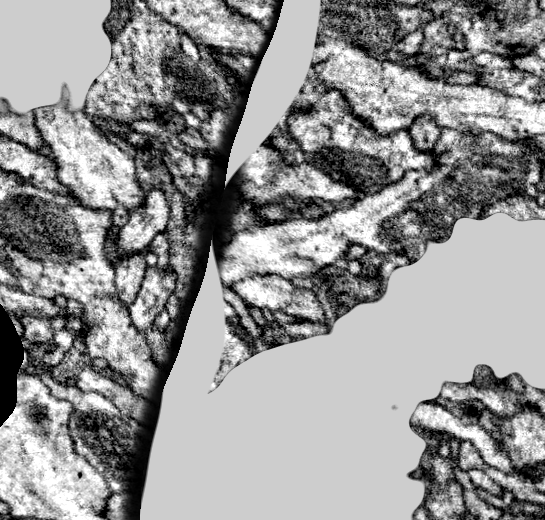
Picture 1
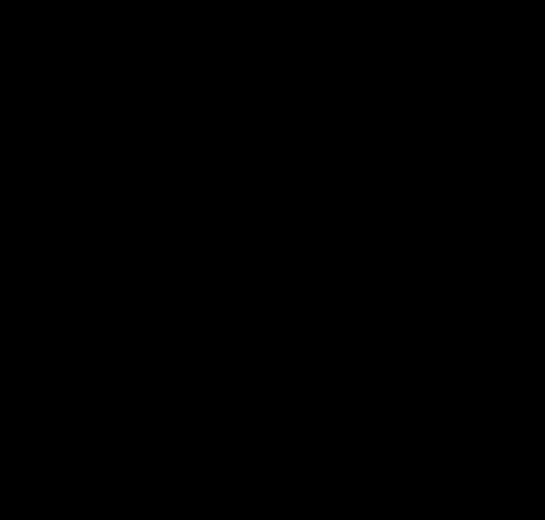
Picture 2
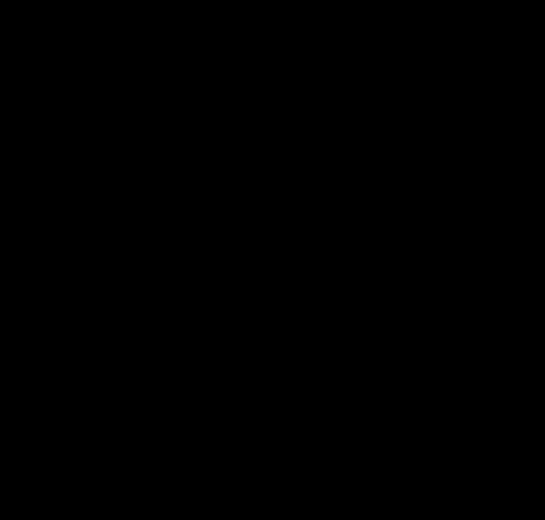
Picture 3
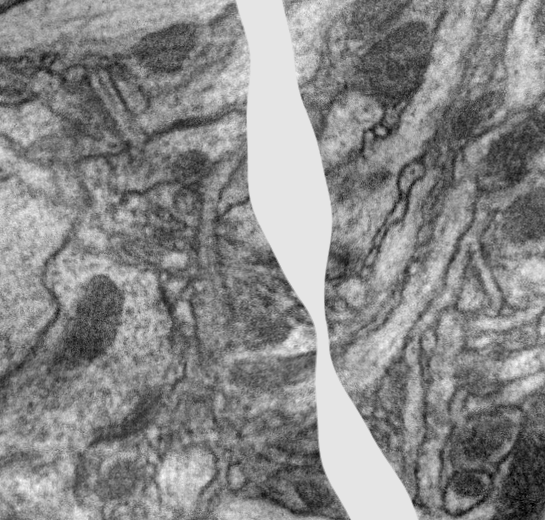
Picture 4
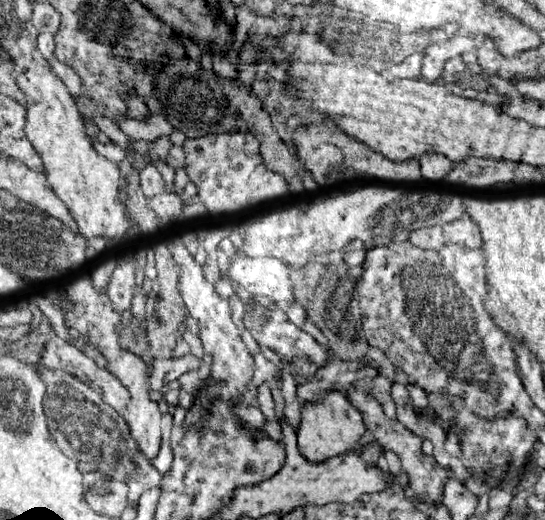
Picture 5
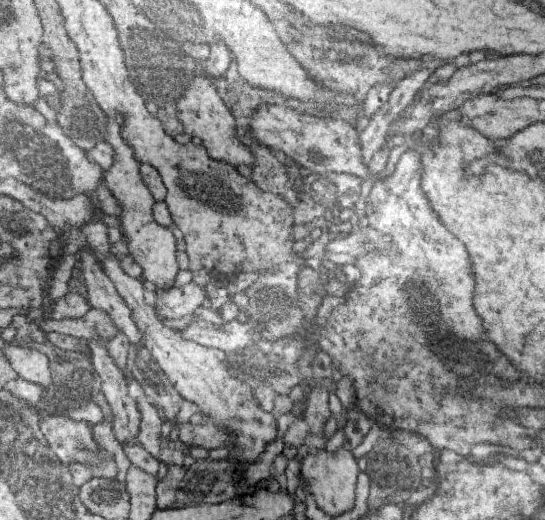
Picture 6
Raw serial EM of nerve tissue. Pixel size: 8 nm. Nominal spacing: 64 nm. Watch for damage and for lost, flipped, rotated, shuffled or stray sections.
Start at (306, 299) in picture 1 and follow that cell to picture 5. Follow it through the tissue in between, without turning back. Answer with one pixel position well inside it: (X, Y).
(270, 277)

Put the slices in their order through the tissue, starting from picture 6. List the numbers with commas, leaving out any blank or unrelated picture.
6, 4, 5, 1

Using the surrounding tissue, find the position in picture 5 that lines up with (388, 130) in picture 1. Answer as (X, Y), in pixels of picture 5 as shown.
(399, 151)

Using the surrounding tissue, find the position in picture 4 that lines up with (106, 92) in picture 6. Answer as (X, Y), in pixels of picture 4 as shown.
(448, 89)

